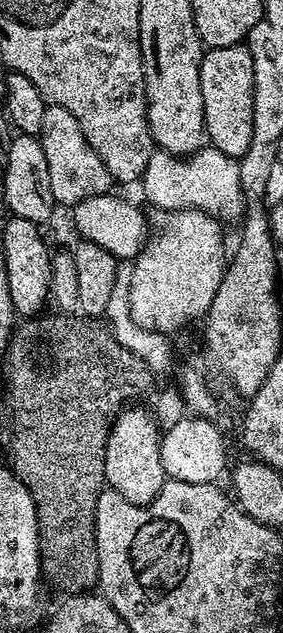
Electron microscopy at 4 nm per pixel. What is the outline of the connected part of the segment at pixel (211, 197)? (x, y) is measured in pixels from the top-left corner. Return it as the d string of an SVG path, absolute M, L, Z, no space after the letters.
M212 145L200 147L189 157L156 148L149 158L141 179L141 187L151 206L163 210L195 208L221 222L238 221L246 210L246 198L240 184L240 168L236 159L225 156Z

